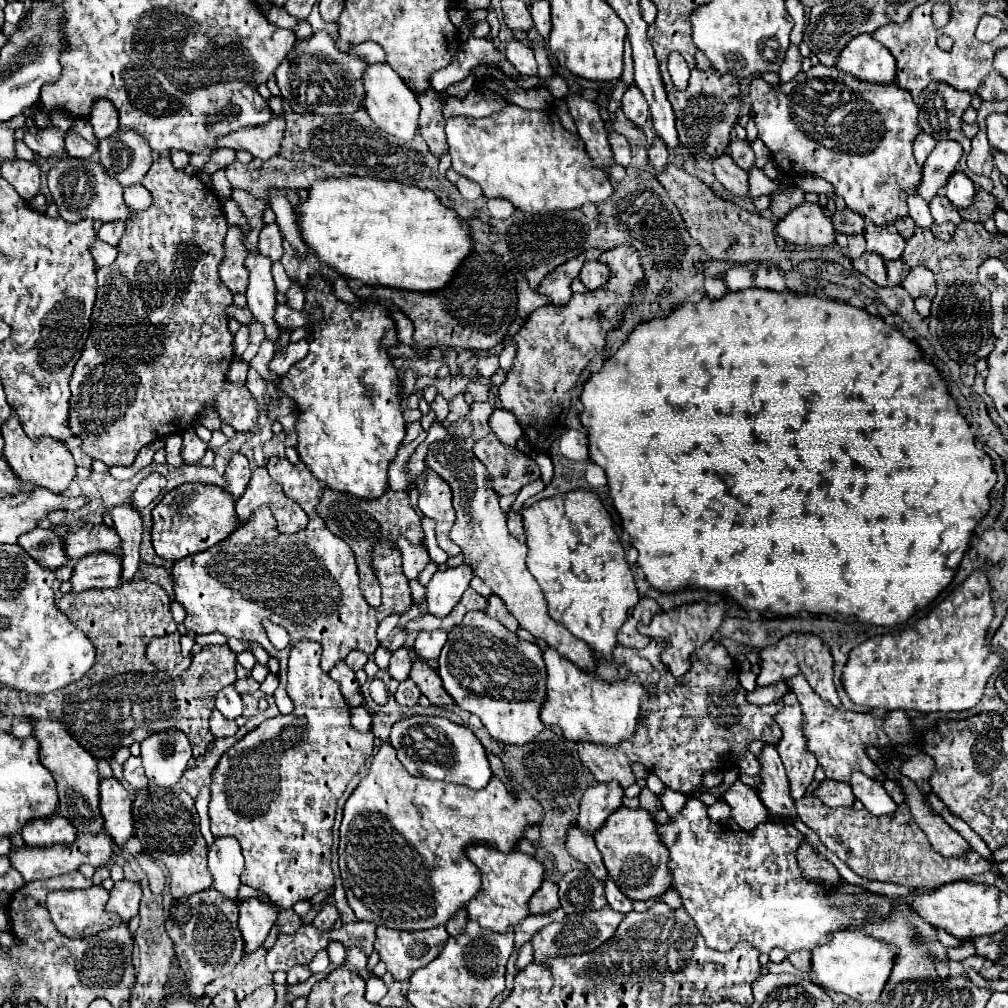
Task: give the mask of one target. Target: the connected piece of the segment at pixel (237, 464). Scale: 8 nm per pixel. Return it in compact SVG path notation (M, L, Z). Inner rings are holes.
M239 452L233 454L233 458L229 460L229 466L225 470L225 480L227 480L227 492L235 500L239 500L241 494L245 492L251 472L253 472L253 468L251 468L249 460L243 454L239 454Z

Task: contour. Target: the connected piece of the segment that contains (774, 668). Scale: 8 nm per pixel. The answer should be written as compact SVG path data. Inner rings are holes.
M789 634L783 640L779 640L777 644L763 648L761 652L761 674L757 676L757 686L769 686L773 682L803 674L805 680L813 686L813 690L825 698L827 702L831 702L835 708L841 706L835 686L833 686L833 656L829 652L829 646L823 644L823 640L819 636L813 634Z

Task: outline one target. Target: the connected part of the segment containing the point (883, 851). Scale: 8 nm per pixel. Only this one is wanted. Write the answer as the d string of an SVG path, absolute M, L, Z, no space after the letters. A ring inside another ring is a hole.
M809 794L795 800L795 810L801 822L815 830L831 852L835 852L853 872L869 880L905 884L913 888L937 888L949 882L967 880L993 868L993 864L985 862L975 850L953 858L945 858L935 852L905 804L901 804L893 816L873 816L865 812L865 808L827 808L813 794Z

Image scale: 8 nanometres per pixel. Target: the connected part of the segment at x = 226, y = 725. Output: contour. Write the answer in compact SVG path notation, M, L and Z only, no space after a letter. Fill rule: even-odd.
M213 708L209 719L210 730L216 738L224 738L234 736L234 720L228 721L225 717L216 709Z

